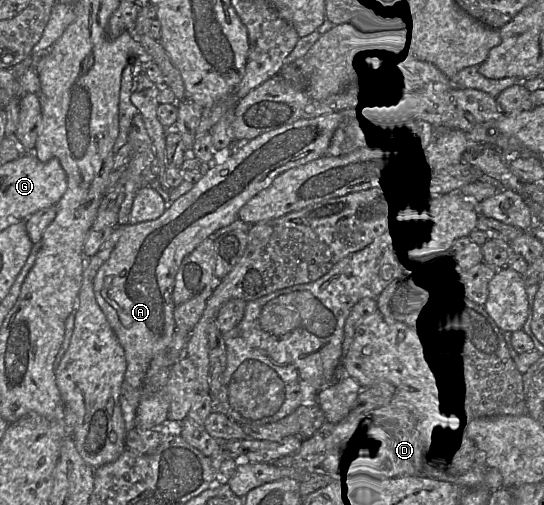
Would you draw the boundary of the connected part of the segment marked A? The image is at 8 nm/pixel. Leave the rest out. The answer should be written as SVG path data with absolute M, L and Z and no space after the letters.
M333 113L300 119L263 133L244 143L226 162L210 168L190 191L172 202L159 218L123 226L122 235L109 258L93 279L93 290L98 305L124 349L127 363L124 381L134 388L142 388L142 396L135 416L136 427L151 430L156 426L169 423L169 397L166 384L172 367L169 367L167 348L175 332L175 305L172 292L176 274L184 258L212 233L236 221L239 210L251 198L269 187L280 174L327 155L332 136L344 121L343 115Z

